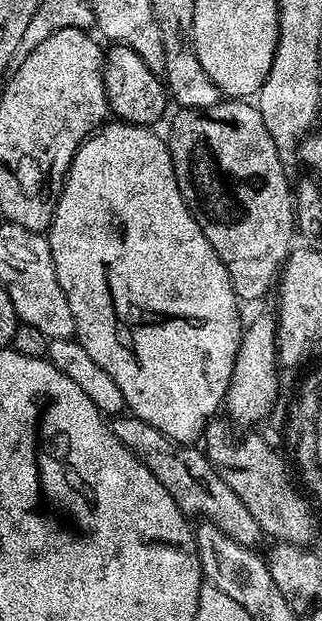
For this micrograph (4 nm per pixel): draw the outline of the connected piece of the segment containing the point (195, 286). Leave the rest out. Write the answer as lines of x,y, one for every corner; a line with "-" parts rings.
126,122
111,123
104,123
98,130
92,132
77,150
67,171
67,177
63,180
63,189
51,219
51,226
45,235
53,254
57,282
61,282
61,290
65,290
69,310
73,310
75,336
81,346
89,352
93,362
97,362
97,365
109,374
109,378
113,378
113,382
124,395
124,402
130,415
149,422
149,426
157,426
161,434
165,434
177,444
191,444
198,441
207,431
208,424
218,413
215,411
218,408
220,411
221,405
227,399
227,387
233,374
233,360
237,358
237,350
245,327
245,320
239,317
241,301
233,290
231,279
221,258
217,258
217,250
209,246
209,238
205,238
201,226
197,226
193,214
187,209
166,139
160,133
158,136
155,133
156,129
151,126

